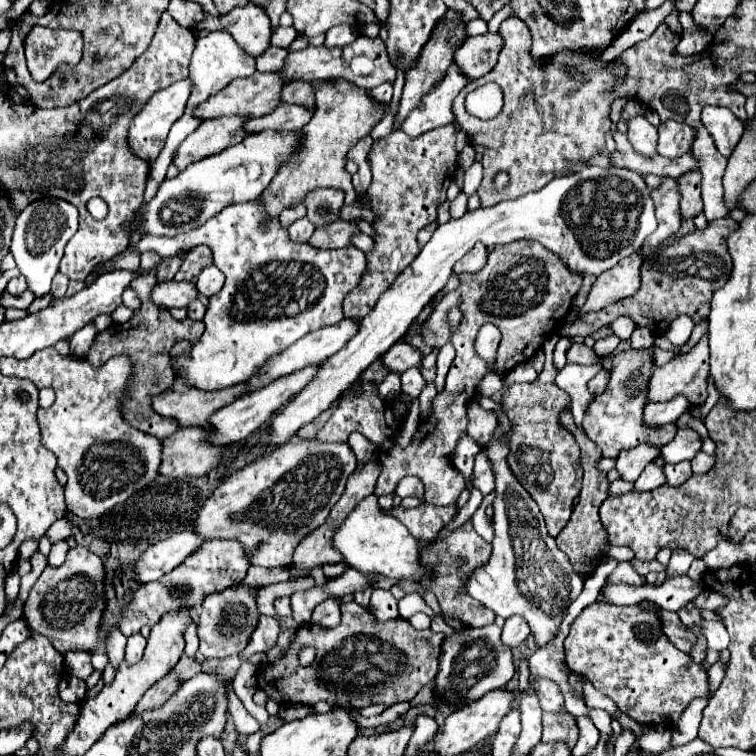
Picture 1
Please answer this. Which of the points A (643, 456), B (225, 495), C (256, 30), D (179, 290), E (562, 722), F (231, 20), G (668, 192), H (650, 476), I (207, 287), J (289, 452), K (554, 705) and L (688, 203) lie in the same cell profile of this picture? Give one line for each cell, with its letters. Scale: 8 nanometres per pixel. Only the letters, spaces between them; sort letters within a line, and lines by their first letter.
A
B J
C F
D
E
G
H
I
K
L

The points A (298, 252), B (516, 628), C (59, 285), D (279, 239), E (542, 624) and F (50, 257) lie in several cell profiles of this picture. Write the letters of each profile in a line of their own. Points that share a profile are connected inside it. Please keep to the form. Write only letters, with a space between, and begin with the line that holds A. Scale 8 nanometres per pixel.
A D
B
C
E
F

